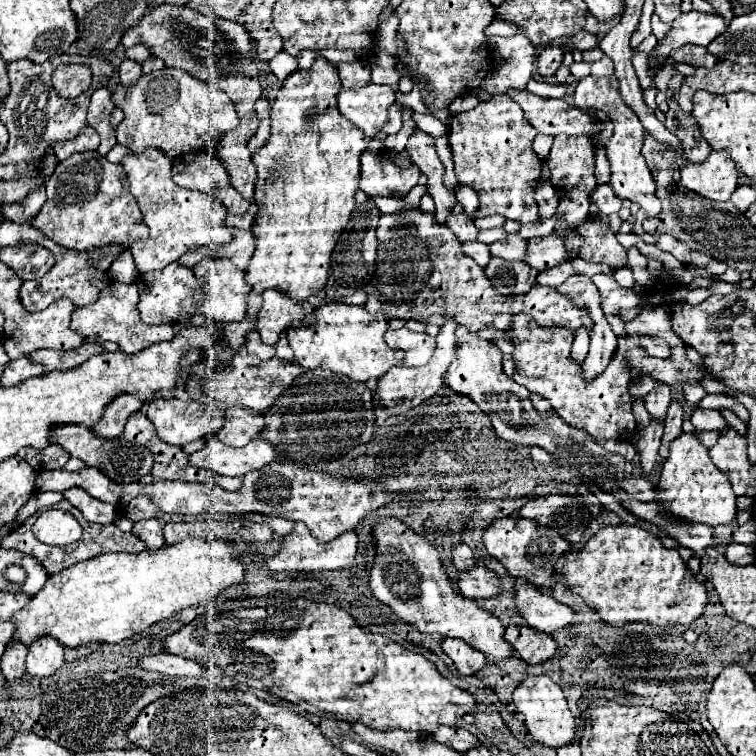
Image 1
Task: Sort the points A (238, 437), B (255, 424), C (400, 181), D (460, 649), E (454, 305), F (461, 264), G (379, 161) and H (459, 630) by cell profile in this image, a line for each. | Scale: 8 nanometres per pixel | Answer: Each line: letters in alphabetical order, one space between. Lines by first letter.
A B
C G
D
E F
H

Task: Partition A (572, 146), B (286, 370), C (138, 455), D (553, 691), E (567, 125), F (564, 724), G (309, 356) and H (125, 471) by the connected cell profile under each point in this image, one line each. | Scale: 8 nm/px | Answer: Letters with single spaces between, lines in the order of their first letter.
A
B
C H
D F
E
G

